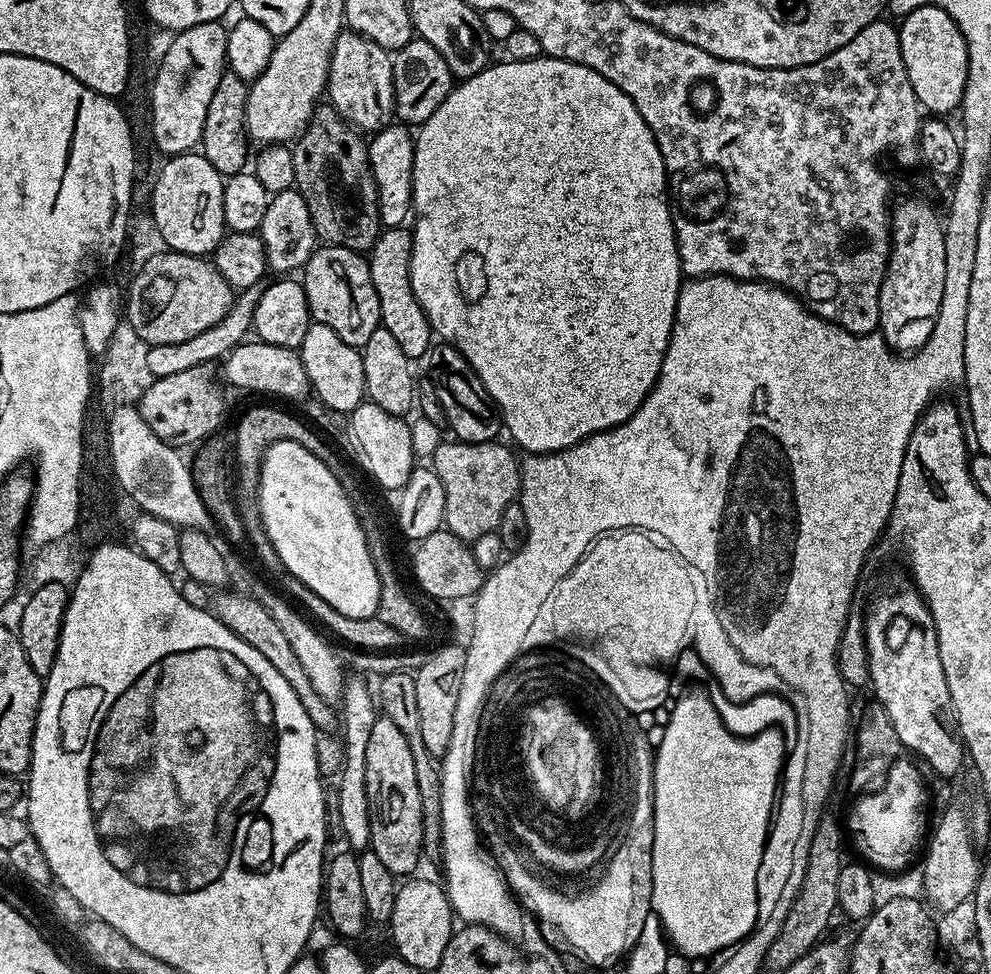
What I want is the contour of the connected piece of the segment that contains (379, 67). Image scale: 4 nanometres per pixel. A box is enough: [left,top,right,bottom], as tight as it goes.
[326,30,396,134]

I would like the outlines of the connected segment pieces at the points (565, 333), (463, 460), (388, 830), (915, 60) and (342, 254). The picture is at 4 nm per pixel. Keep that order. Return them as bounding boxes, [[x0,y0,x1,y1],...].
[[410,54,682,455],[430,440,520,542],[366,715,423,878],[898,2,968,118],[302,244,381,349]]

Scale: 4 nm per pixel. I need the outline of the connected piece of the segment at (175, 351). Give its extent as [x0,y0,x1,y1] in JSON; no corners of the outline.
[146,279,269,379]

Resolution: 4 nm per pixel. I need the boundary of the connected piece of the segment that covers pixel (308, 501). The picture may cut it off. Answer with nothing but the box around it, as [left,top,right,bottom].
[258,440,379,618]

